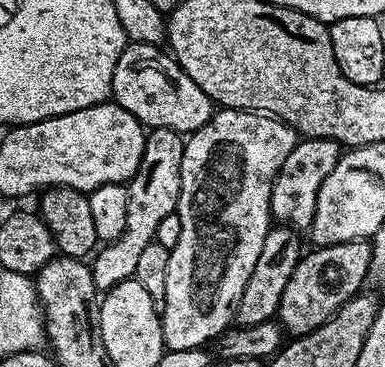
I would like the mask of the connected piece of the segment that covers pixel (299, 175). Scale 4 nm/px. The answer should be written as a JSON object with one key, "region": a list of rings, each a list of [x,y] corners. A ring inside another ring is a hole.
{"region":[[[309,138],[296,141],[293,152],[285,156],[281,172],[277,172],[271,189],[271,217],[278,225],[291,226],[300,232],[310,231],[313,212],[317,208],[317,192],[325,184],[325,176],[333,172],[339,163],[341,147],[339,143],[324,138]]]}

